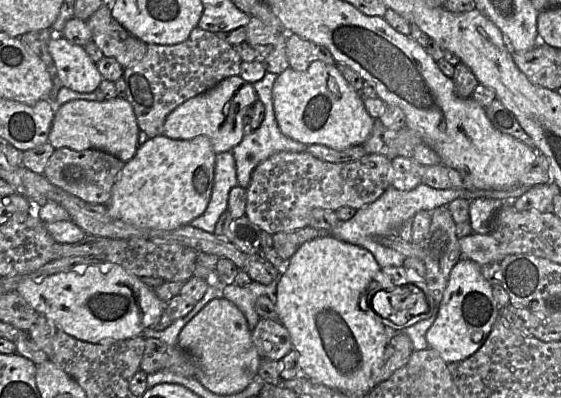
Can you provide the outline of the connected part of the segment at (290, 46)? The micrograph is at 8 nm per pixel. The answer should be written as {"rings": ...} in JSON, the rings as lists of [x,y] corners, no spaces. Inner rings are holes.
{"rings":[[[292,34],[286,40],[285,49],[289,68],[295,71],[307,70],[314,61],[322,61],[335,66],[337,63],[327,48],[296,34]]]}

